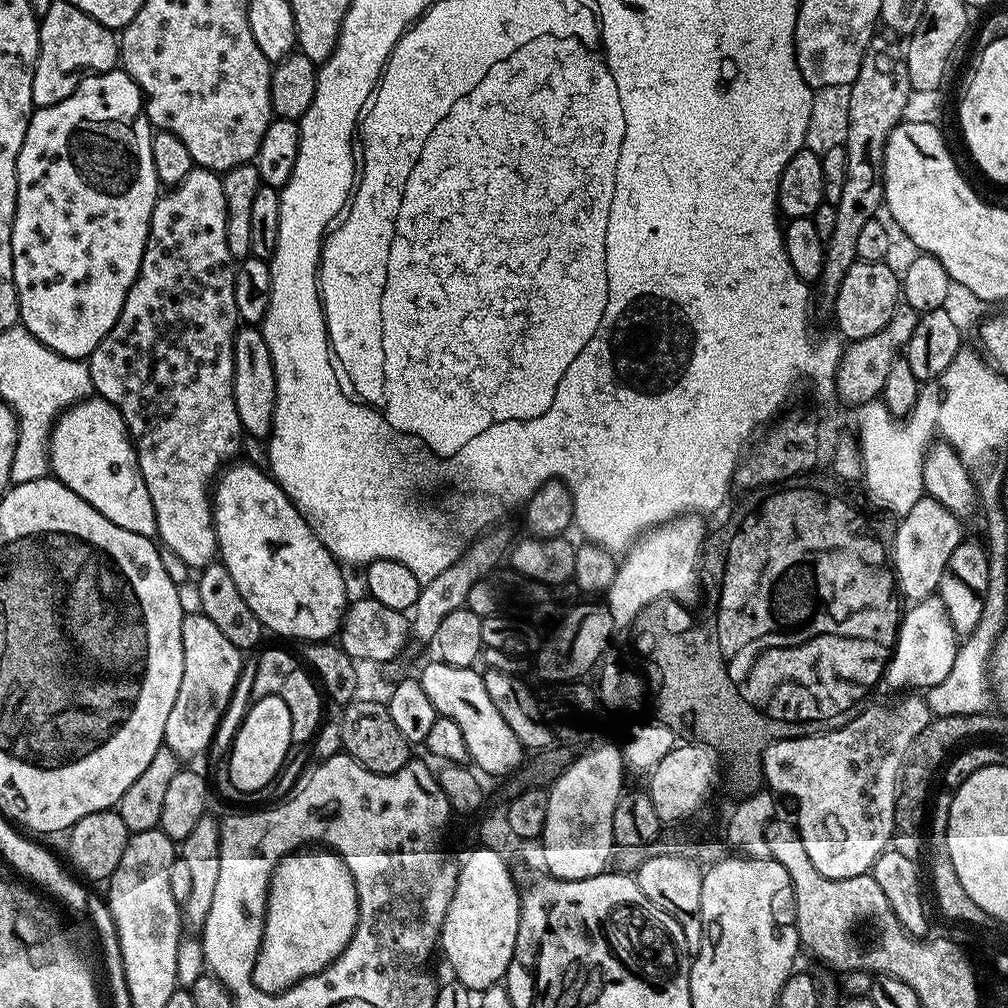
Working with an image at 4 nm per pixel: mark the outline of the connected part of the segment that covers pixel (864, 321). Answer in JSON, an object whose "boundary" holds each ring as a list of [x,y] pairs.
{"boundary":[[[857,260],[846,270],[846,278],[842,278],[842,286],[838,286],[836,303],[836,328],[845,341],[851,342],[869,338],[877,334],[891,320],[896,305],[902,300],[902,280],[888,262],[866,262]]]}

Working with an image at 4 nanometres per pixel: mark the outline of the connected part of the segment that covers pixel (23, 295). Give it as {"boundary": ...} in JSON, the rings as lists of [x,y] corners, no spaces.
{"boundary":[[[123,70],[99,72],[96,76],[88,76],[62,102],[51,104],[45,108],[36,108],[28,119],[26,138],[22,142],[22,150],[18,150],[16,163],[16,213],[12,223],[12,277],[16,287],[16,301],[20,307],[19,323],[38,342],[42,342],[50,350],[62,354],[71,360],[84,360],[92,355],[92,351],[110,334],[114,322],[118,322],[118,314],[122,314],[122,306],[126,302],[132,283],[142,262],[144,247],[148,241],[148,227],[152,211],[158,199],[158,181],[152,157],[153,127],[148,123],[148,113],[144,110],[144,97],[138,87]]]}

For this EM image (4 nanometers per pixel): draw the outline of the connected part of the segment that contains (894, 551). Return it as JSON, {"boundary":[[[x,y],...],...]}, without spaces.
{"boundary":[[[927,494],[914,502],[913,508],[899,517],[898,523],[900,525],[892,536],[892,548],[890,544],[890,567],[899,595],[908,602],[920,601],[939,589],[948,570],[950,554],[954,554],[960,541],[965,539],[966,532],[960,525],[963,524],[961,517],[942,508],[933,496]]]}

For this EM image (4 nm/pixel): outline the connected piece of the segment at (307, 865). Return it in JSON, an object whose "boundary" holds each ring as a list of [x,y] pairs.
{"boundary":[[[297,850],[281,856],[271,872],[268,884],[268,903],[265,906],[264,933],[257,962],[254,964],[254,982],[264,992],[284,992],[299,980],[318,974],[346,950],[356,929],[360,899],[356,893],[356,879],[348,865],[332,850]]]}

